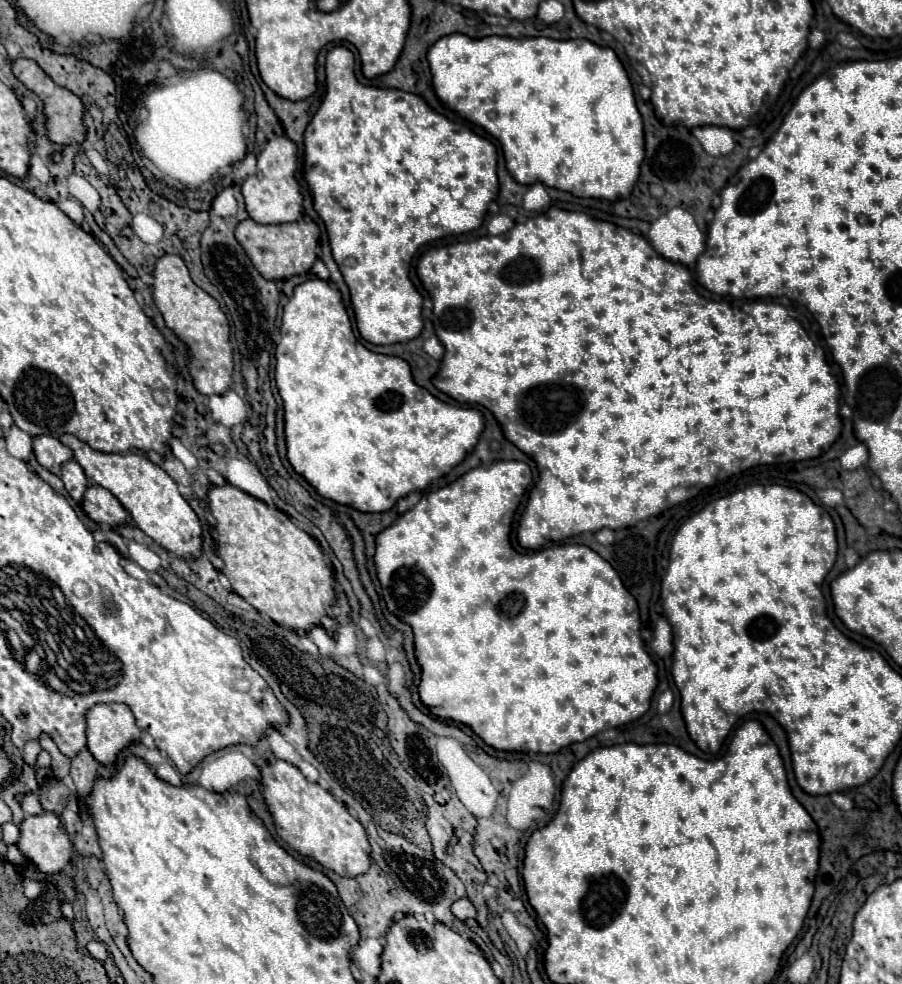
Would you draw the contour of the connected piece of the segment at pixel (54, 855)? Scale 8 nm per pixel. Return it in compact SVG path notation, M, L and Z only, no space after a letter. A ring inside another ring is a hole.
M44 810L38 816L26 816L24 822L20 824L20 830L22 830L22 836L18 840L18 848L20 848L20 852L26 858L30 858L36 864L36 868L42 874L58 874L70 862L70 856L72 856L72 838L62 828L60 816L56 816L54 812L46 812Z

